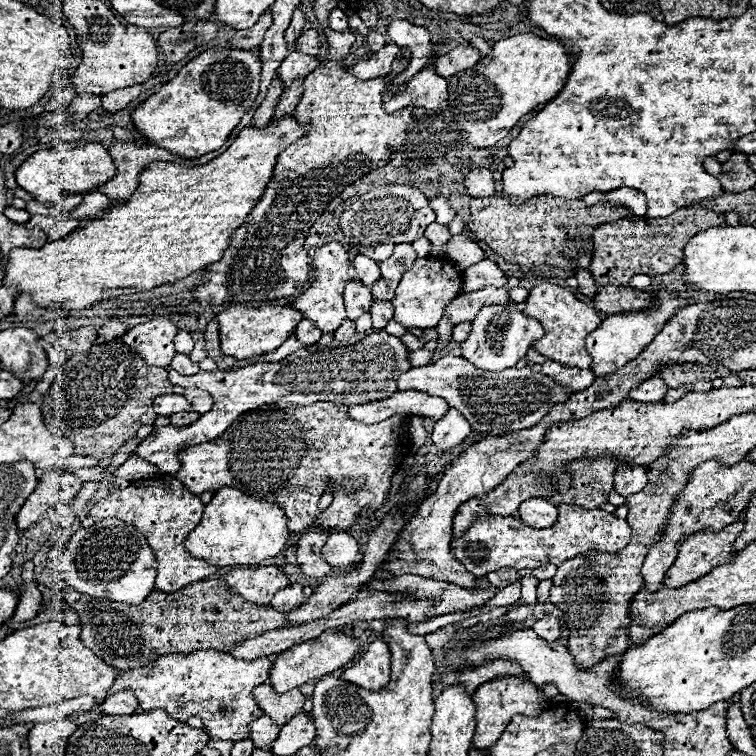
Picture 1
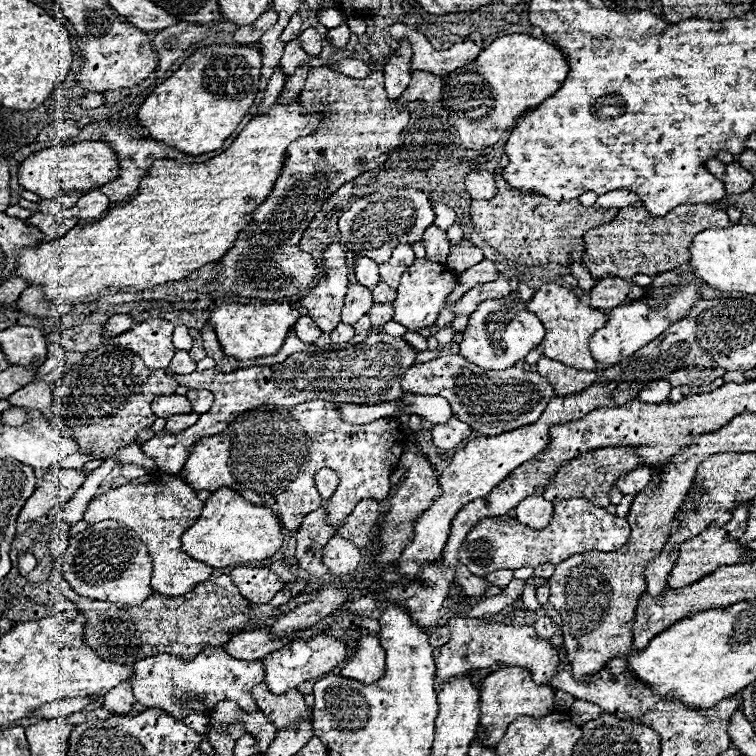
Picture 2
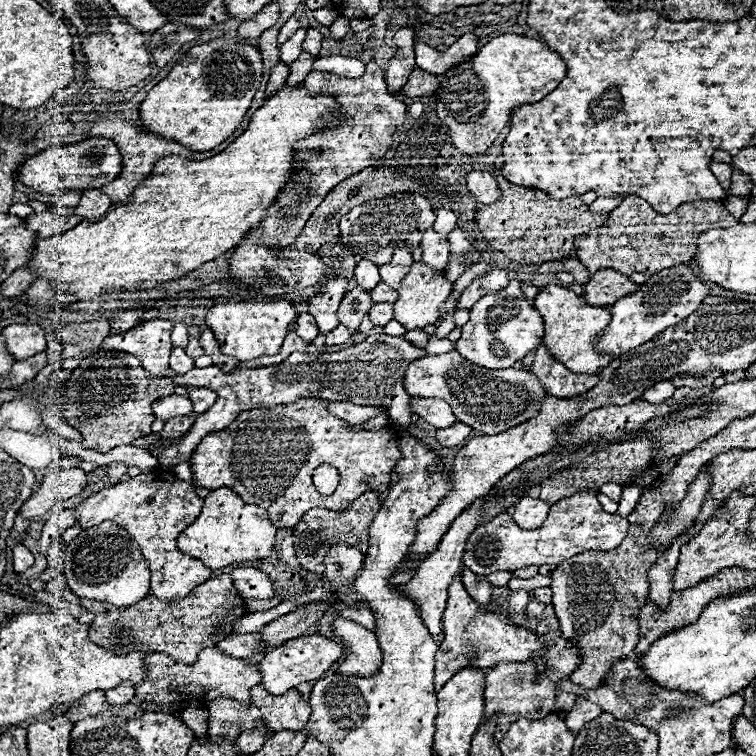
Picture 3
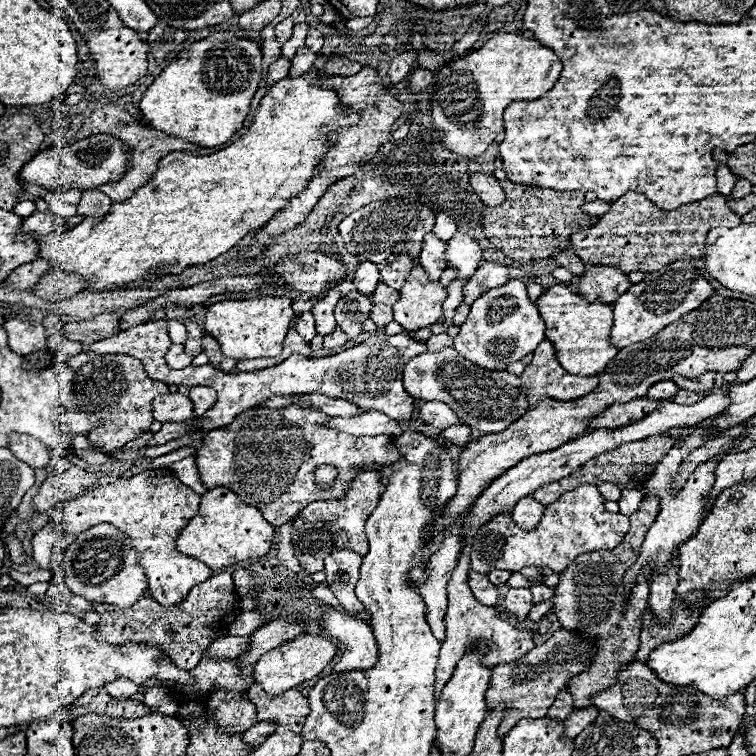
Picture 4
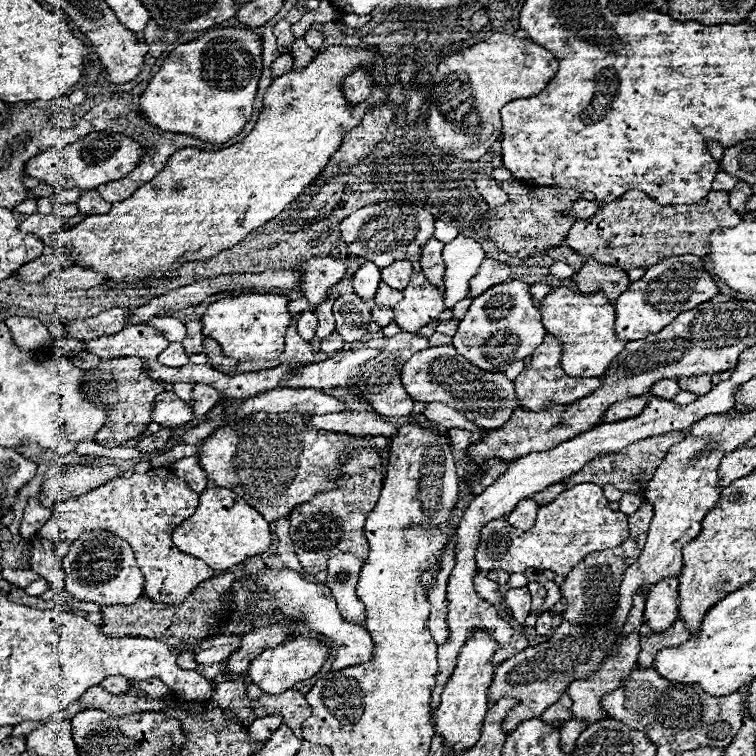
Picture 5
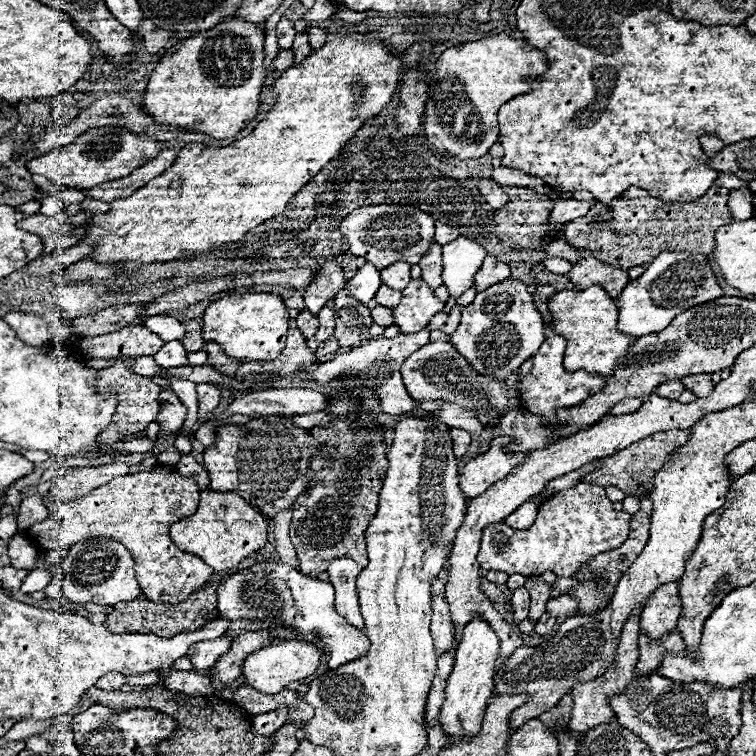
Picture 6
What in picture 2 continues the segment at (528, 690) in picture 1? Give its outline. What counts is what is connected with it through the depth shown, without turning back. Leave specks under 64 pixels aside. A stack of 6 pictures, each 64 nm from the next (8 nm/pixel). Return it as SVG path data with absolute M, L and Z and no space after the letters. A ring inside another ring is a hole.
M504 666L494 674L490 674L480 684L480 724L478 724L480 732L476 734L476 738L482 744L496 746L504 736L508 724L516 716L532 716L532 718L546 716L552 712L552 700L554 700L554 692L548 684L542 684L542 686L534 684L530 672L524 668Z

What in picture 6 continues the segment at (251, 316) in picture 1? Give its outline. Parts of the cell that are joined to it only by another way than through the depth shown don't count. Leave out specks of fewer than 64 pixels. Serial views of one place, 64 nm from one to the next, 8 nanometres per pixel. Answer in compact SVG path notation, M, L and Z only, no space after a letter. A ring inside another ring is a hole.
M238 294L212 302L202 316L204 340L214 340L230 358L238 360L274 360L282 354L288 330L288 310L276 294Z

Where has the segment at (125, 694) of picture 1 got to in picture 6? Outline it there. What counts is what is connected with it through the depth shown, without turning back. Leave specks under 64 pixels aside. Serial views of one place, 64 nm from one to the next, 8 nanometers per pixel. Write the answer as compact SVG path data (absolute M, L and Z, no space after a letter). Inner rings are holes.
M110 672L110 674L102 676L102 678L96 682L96 688L102 688L102 690L120 690L124 684L126 684L124 674L120 674L120 672Z

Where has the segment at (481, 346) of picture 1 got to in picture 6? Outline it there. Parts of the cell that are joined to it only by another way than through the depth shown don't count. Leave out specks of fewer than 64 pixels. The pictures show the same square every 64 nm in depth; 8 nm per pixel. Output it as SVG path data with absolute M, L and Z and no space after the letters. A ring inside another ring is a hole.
M504 280L478 292L474 302L462 310L462 322L452 334L456 350L476 368L480 374L506 380L506 376L520 368L524 360L534 356L540 344L546 340L546 328L542 314L534 306L534 298L528 286L520 280Z

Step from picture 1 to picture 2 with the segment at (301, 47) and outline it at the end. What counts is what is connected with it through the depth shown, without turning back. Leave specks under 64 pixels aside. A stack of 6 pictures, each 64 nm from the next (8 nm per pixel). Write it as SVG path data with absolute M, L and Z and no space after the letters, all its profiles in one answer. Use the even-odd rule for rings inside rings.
M316 28L304 30L304 32L300 34L300 46L302 46L302 50L304 50L306 54L318 56L320 50L322 50L322 38L320 38L318 30L316 30Z

